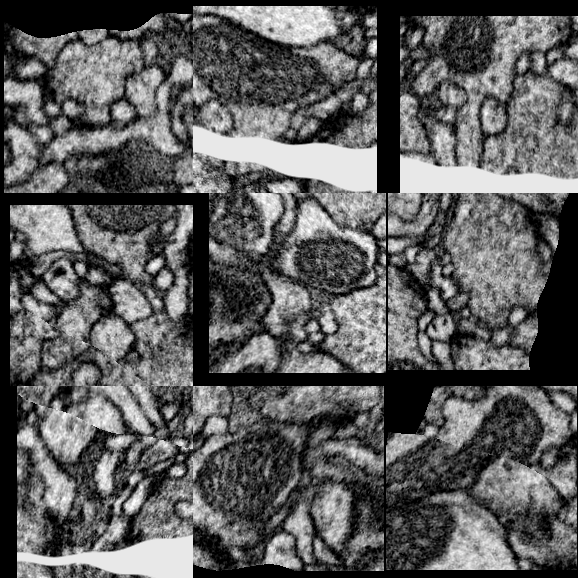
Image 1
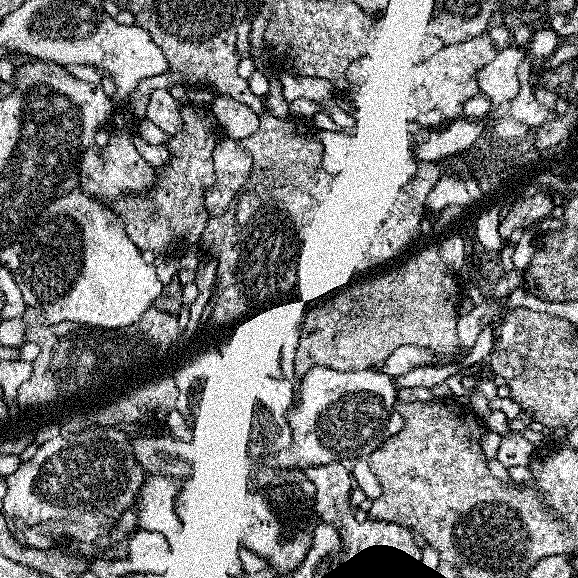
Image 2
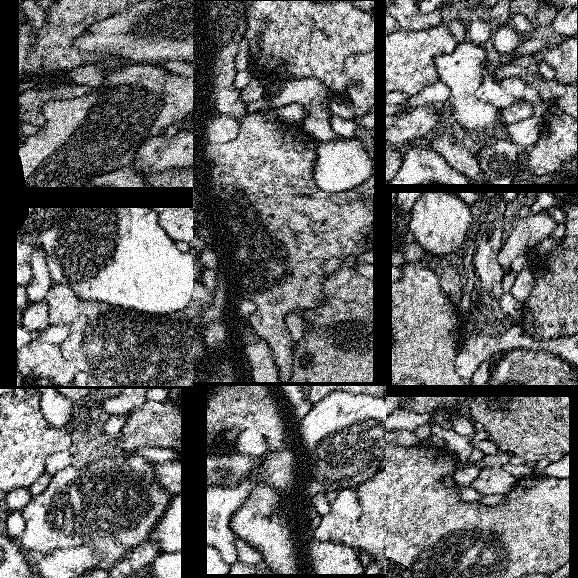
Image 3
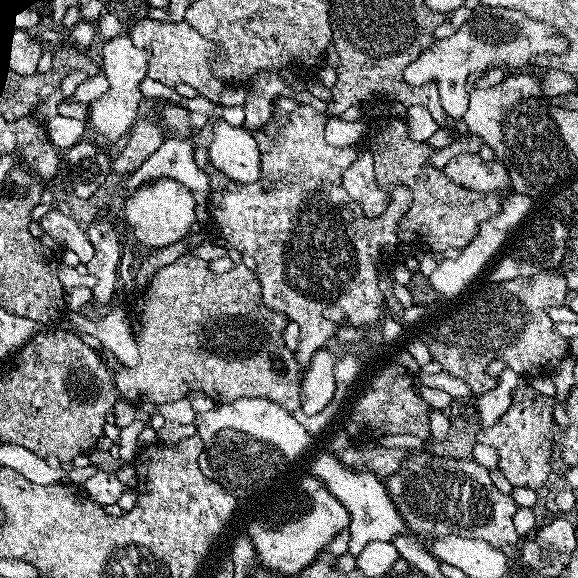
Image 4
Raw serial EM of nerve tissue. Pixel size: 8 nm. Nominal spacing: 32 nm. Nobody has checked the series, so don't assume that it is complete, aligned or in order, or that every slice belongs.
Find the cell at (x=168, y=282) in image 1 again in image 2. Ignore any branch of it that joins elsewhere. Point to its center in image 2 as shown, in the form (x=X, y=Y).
(x=258, y=85)

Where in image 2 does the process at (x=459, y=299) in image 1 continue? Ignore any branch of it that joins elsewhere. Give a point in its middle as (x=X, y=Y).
(x=516, y=426)

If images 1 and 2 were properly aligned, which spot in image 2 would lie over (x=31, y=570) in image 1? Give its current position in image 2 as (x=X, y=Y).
(x=433, y=319)

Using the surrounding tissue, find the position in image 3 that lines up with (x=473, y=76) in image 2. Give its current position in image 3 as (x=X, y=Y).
(x=431, y=64)

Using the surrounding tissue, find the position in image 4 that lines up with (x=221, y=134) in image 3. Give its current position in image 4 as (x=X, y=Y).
(x=338, y=136)

